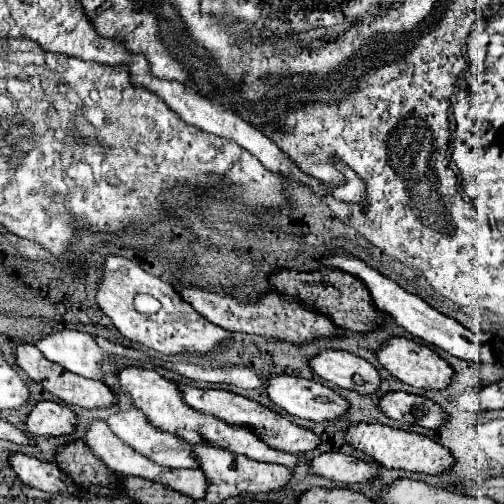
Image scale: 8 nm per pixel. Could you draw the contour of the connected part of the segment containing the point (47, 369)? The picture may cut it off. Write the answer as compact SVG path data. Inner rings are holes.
M18 345L16 349L16 357L18 357L18 365L28 373L28 377L36 383L40 383L46 391L50 391L52 395L56 395L60 401L68 403L68 405L78 405L78 407L86 407L86 409L104 409L104 407L112 407L118 403L116 393L104 383L104 381L94 381L94 379L84 379L80 375L74 375L70 371L64 371L64 367L44 359L44 355L40 353L38 347L34 345Z

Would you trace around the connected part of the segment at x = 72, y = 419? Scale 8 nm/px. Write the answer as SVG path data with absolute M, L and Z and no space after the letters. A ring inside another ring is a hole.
M54 401L38 403L26 419L26 427L32 435L50 435L50 437L72 435L76 423L78 423L76 413L68 405Z

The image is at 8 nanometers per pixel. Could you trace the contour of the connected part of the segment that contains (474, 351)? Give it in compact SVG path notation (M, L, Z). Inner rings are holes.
M334 253L334 255L328 255L324 257L322 261L324 265L328 267L336 267L340 271L346 271L354 277L358 277L360 281L364 281L364 285L368 287L372 299L374 299L374 305L380 309L380 311L388 311L388 315L400 325L404 327L406 331L410 331L414 337L430 343L430 345L436 345L444 351L448 351L450 355L458 357L458 359L464 359L464 361L472 361L472 363L480 363L480 345L489 344L492 340L492 336L489 333L474 334L470 329L462 327L456 319L452 317L446 317L442 313L438 313L436 309L432 309L426 301L422 301L420 297L416 295L410 295L406 293L400 285L396 285L394 281L390 281L388 277L380 275L378 271L370 269L366 263L362 263L360 259L354 259L354 257L348 257L344 253Z

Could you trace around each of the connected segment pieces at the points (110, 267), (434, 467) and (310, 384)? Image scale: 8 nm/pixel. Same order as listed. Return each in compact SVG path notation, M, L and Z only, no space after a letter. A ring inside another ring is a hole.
M108 257L104 265L104 277L98 285L96 301L100 309L112 319L114 327L130 341L142 343L148 349L154 349L162 355L208 355L218 351L226 341L232 339L232 333L204 319L190 303L182 299L182 295L170 283L160 281L158 277L146 273L140 265L124 257ZM136 295L150 295L160 301L160 309L156 313L140 313L134 307Z
M372 423L354 425L354 427L348 429L346 439L348 439L348 443L354 449L366 453L366 457L378 461L384 467L392 467L392 469L404 469L404 471L440 475L440 473L452 469L452 465L456 463L456 459L452 457L452 453L446 447L442 447L440 443L432 441L430 437L408 433L408 431L386 427L386 425L372 425Z
M278 375L278 377L272 377L268 379L268 397L278 405L282 407L286 413L294 415L294 417L302 417L302 419L308 419L308 421L316 421L316 423L334 423L336 419L344 417L350 409L348 401L342 399L336 391L332 391L330 387L322 385L322 383L316 383L316 381L310 381L310 379L302 379L302 377L290 377L290 375Z

